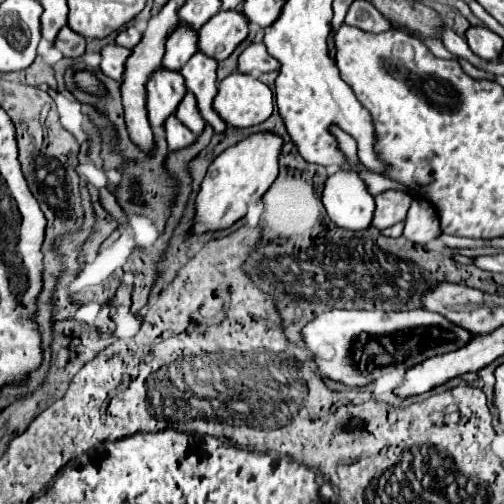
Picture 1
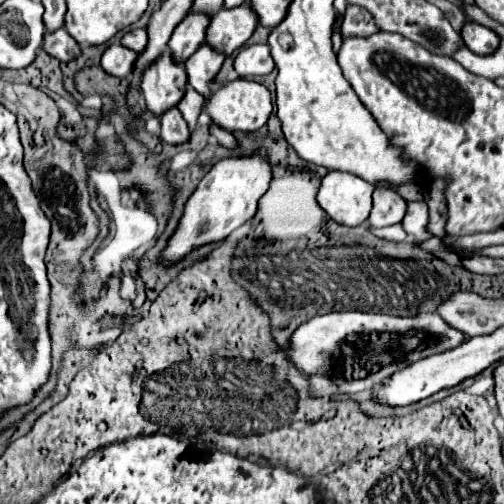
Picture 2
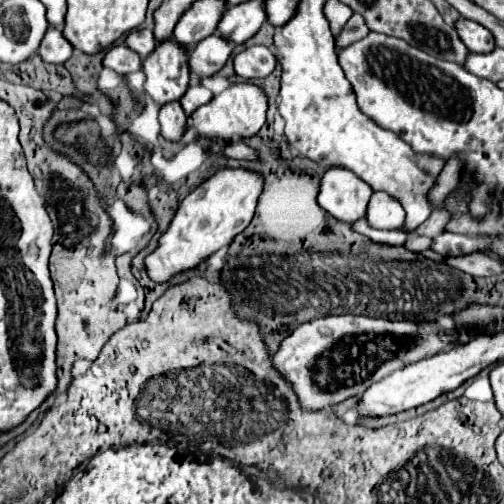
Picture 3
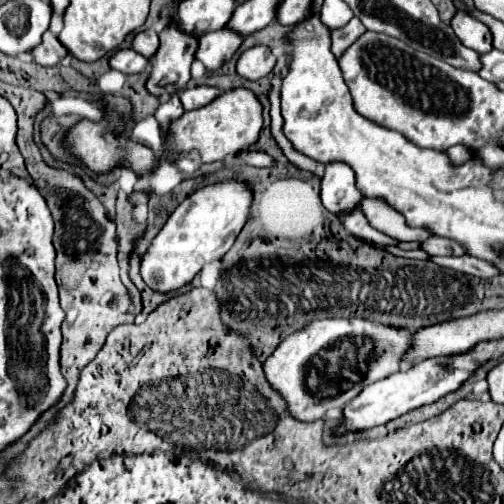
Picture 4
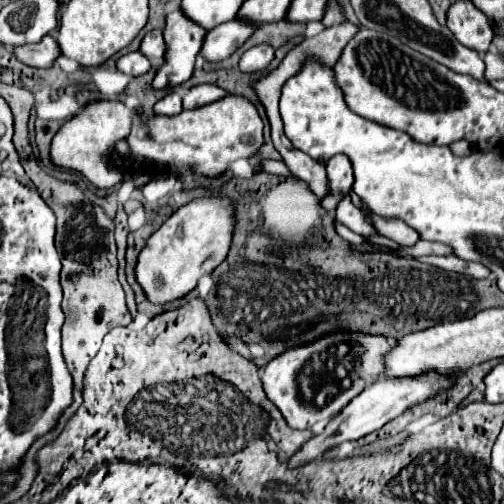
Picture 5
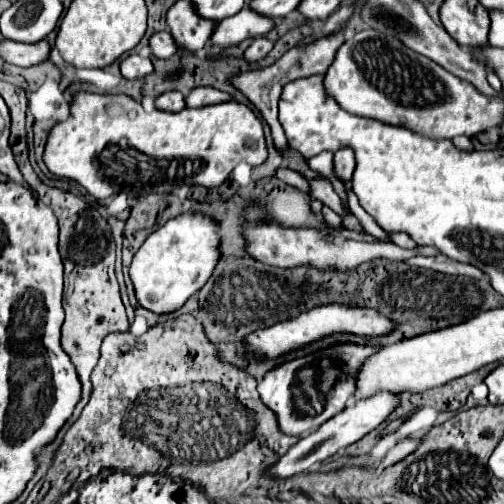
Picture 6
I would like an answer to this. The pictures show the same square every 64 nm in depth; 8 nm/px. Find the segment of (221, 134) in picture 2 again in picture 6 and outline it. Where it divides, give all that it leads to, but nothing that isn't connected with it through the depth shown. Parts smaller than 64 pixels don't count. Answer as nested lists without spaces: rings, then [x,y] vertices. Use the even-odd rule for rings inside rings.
[[[284,164],[282,168],[278,168],[278,170],[276,170],[276,176],[278,176],[282,182],[286,182],[286,184],[290,184],[290,186],[296,186],[300,192],[304,192],[304,194],[308,194],[308,196],[310,196],[310,184],[308,184],[300,174],[296,174],[296,172],[288,170],[288,168],[286,168],[286,164]]]

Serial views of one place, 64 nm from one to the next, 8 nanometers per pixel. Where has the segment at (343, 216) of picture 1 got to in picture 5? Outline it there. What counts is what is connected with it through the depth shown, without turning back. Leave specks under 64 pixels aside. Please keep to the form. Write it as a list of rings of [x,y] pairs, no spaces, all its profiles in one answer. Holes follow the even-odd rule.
[[[338,154],[338,156],[332,156],[332,160],[328,160],[326,172],[328,172],[328,176],[330,176],[332,194],[328,194],[324,200],[320,201],[320,204],[324,210],[334,212],[336,206],[338,206],[338,202],[342,200],[342,196],[348,194],[350,188],[352,188],[352,182],[354,182],[352,164],[350,164],[348,156]]]

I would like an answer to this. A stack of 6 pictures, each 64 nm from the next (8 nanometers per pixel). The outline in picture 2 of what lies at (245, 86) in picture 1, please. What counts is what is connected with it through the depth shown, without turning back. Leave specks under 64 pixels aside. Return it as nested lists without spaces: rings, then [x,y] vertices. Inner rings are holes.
[[[244,78],[228,82],[206,102],[206,114],[208,114],[210,122],[228,132],[256,132],[258,128],[262,128],[266,124],[270,112],[272,112],[270,92],[262,84],[244,80]]]

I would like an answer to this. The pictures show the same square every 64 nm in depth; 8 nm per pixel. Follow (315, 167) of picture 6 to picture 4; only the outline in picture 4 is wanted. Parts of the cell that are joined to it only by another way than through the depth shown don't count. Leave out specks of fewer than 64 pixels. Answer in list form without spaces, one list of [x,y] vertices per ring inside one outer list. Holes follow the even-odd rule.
[[[352,210],[352,212],[342,212],[336,214],[340,218],[340,222],[344,224],[344,228],[354,234],[354,236],[362,236],[366,240],[372,240],[376,244],[398,244],[394,238],[388,238],[386,234],[378,232],[376,228],[372,228],[366,220],[366,216],[362,214],[362,210]]]

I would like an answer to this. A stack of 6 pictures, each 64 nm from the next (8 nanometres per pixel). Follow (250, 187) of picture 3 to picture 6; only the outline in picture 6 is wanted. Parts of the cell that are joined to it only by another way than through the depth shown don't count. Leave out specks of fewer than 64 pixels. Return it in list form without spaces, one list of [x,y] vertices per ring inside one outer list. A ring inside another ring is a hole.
[[[182,214],[166,222],[142,244],[130,264],[130,280],[138,304],[154,314],[180,310],[186,300],[208,282],[220,258],[218,242],[218,224],[204,214]]]

